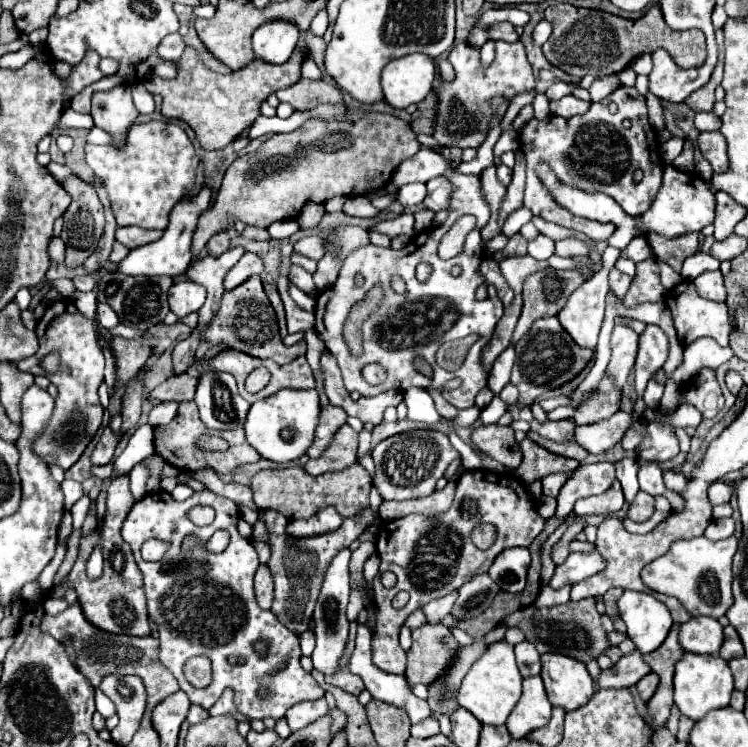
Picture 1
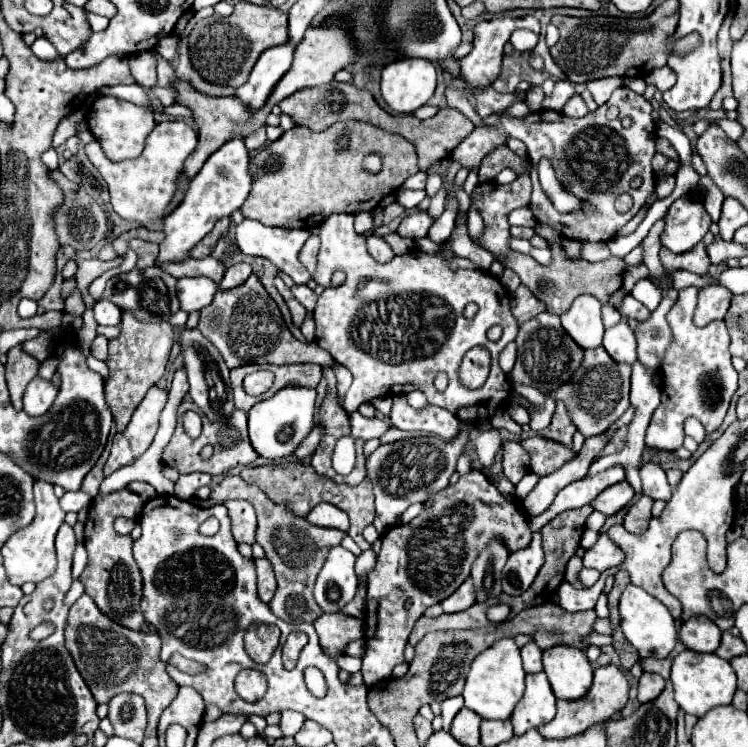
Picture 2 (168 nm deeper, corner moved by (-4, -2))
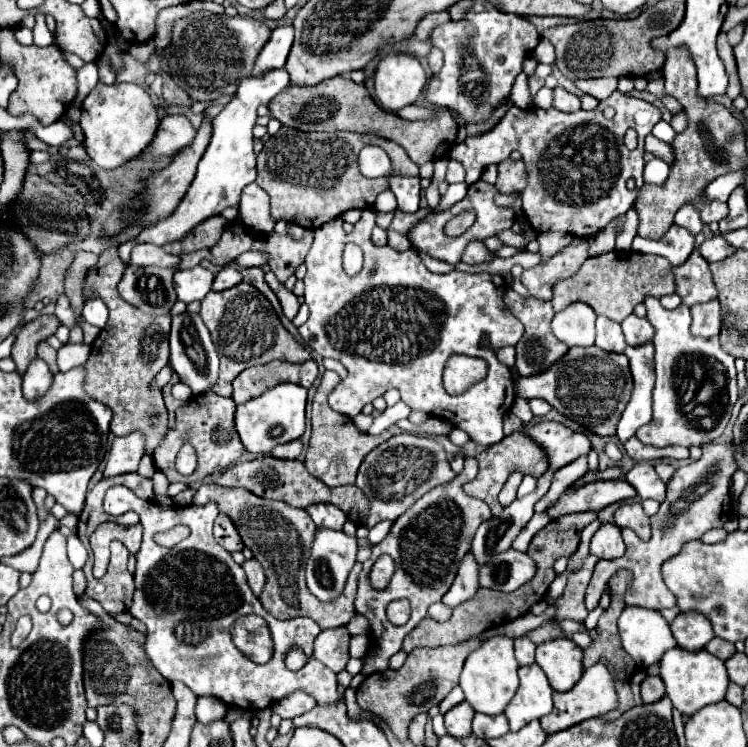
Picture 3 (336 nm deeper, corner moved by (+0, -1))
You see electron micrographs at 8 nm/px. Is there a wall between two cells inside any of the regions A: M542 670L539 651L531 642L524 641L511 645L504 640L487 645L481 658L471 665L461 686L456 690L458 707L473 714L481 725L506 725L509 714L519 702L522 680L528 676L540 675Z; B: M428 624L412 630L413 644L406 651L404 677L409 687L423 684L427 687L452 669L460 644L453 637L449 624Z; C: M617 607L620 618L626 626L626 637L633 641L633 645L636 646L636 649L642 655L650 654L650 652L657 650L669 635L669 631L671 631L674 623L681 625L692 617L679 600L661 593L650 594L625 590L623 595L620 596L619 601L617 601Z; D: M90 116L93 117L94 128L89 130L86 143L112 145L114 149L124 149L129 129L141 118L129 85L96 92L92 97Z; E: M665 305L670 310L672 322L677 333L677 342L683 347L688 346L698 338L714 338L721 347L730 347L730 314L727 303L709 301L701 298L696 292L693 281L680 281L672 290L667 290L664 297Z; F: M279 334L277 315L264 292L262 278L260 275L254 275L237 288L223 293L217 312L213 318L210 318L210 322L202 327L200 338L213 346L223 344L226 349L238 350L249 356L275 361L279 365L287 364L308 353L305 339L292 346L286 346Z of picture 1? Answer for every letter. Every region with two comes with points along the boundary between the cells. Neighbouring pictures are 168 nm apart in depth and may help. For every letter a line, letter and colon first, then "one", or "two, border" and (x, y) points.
A: two, border (514, 645), (515, 663), (523, 679)
B: one
C: two, border (655, 594), (666, 607), (674, 622)
D: two, border (94, 127), (100, 127), (107, 133), (112, 144)
E: one
F: one

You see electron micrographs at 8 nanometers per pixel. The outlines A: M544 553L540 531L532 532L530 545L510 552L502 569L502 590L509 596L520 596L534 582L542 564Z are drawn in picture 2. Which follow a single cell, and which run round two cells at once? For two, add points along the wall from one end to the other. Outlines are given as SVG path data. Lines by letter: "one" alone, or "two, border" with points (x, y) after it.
A: one

